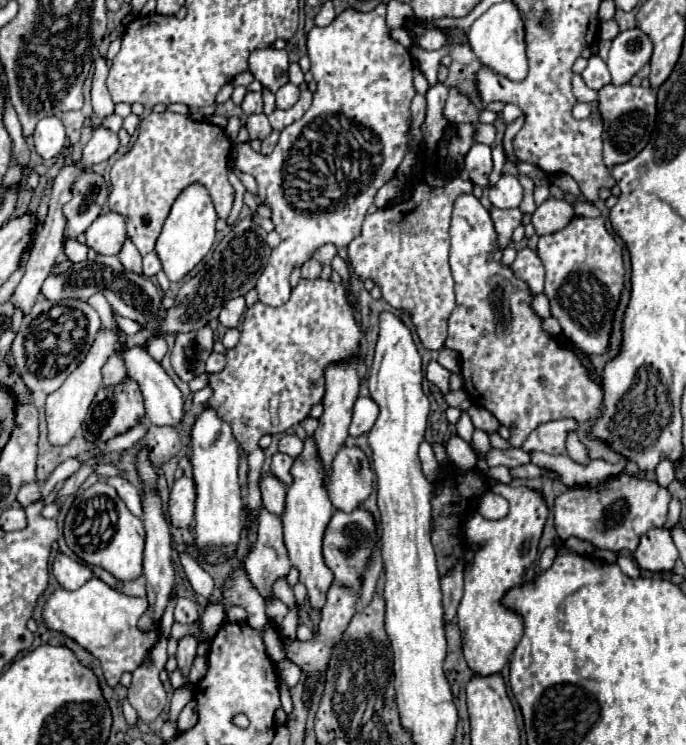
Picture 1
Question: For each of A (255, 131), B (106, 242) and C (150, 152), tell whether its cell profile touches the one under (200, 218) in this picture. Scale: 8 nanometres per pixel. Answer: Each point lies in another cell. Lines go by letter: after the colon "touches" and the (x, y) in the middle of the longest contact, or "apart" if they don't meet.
A: apart
B: apart
C: touches (175, 199)

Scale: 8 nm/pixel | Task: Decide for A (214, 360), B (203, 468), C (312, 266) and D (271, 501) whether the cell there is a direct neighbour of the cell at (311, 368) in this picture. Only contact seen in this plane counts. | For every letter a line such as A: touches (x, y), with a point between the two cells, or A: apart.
A: touches (223, 367)
B: touches (225, 422)
C: touches (310, 278)
D: touches (260, 495)

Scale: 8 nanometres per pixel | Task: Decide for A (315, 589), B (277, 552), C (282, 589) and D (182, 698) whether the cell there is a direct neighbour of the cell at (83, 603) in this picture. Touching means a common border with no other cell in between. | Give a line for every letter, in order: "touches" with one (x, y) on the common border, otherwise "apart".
A: apart
B: apart
C: apart
D: apart

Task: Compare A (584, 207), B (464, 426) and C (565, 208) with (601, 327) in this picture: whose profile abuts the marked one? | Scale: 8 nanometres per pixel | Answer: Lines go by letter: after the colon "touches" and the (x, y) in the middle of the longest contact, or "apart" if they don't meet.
A: touches (589, 217)
B: apart
C: touches (559, 230)

